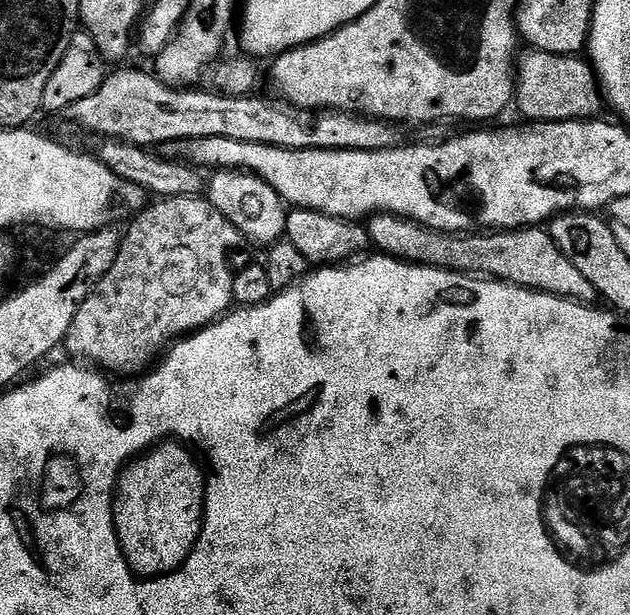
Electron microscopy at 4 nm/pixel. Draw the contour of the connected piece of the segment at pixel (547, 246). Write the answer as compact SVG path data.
M377 214L367 221L368 243L377 253L392 256L405 264L424 264L427 268L446 268L450 272L475 274L480 278L503 280L520 288L533 288L551 296L595 305L598 297L594 285L558 250L543 227L517 228L514 232L464 234L450 236L423 228L402 216Z

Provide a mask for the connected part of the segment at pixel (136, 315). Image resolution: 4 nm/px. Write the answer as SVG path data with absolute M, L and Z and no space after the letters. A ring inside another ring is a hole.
M191 196L190 198L160 198L155 203L145 207L144 211L139 213L127 225L127 228L129 227L128 233L126 231L123 233L120 249L114 258L114 264L110 266L110 270L106 270L103 278L93 286L92 293L86 298L86 302L82 302L78 306L78 314L74 314L74 322L70 322L70 330L68 331L68 339L66 341L66 349L68 348L69 354L72 355L69 357L81 365L93 370L99 370L104 374L111 374L116 378L135 378L149 371L177 340L183 340L185 336L190 336L192 333L199 332L200 329L206 328L210 324L215 324L217 320L227 316L234 308L232 298L234 294L234 282L232 281L234 273L230 265L228 265L228 256L241 247L242 237L239 230L207 198L198 196Z

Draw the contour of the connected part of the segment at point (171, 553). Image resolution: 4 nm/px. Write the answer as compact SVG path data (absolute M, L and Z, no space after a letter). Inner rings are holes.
M161 442L127 465L116 481L112 502L116 536L128 569L137 577L168 576L196 549L204 525L206 472L195 459L179 442Z

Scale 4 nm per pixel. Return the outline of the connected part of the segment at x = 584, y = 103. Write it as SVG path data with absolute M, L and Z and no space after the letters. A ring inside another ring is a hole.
M528 50L519 57L516 74L515 107L528 122L553 120L587 120L602 108L602 93L595 71L587 59L580 56L559 56Z

